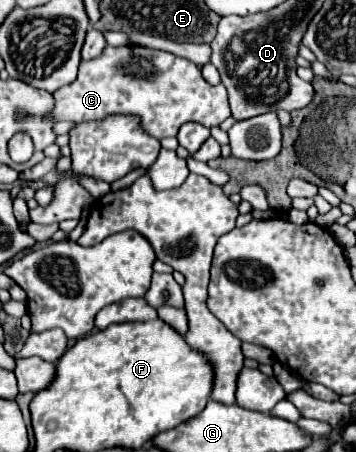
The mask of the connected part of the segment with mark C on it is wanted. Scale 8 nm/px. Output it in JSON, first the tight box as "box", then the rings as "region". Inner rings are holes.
{"box":[53,45,229,139],"region":[[[141,45],[135,47],[107,47],[101,57],[93,61],[81,61],[79,75],[71,85],[65,85],[53,93],[55,97],[55,109],[53,119],[55,121],[73,121],[73,123],[87,123],[87,121],[103,121],[111,115],[135,115],[141,119],[141,127],[145,133],[149,133],[155,139],[173,137],[177,129],[185,121],[197,121],[205,127],[213,127],[223,123],[229,115],[229,99],[225,85],[209,85],[199,67],[187,59],[181,59],[167,51],[155,51]]]}

